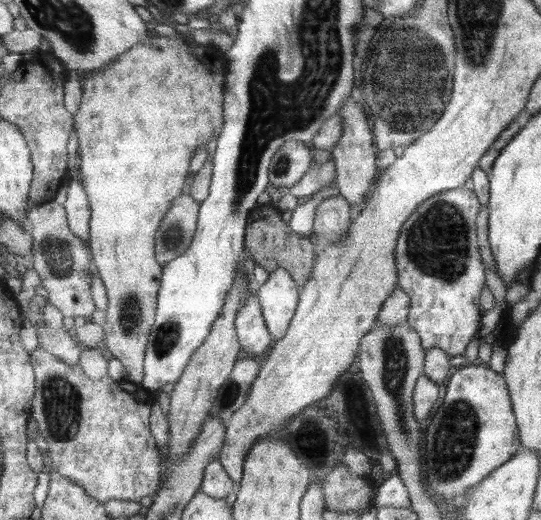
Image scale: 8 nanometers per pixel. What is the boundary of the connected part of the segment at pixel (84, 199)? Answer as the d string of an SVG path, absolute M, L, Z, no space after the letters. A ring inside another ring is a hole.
M69 178L70 186L68 198L64 203L68 211L69 225L85 243L90 243L90 221L92 218L92 207L82 182Z

